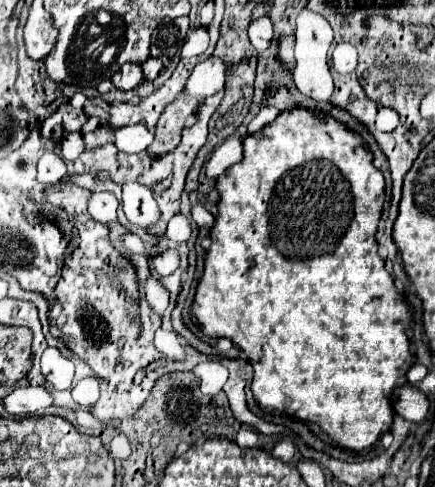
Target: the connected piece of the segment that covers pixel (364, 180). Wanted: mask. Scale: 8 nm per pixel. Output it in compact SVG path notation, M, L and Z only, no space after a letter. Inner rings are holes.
M293 108L293 110L287 110L287 112L281 112L271 124L267 124L263 130L255 132L255 134L249 134L245 140L243 140L243 160L239 164L233 164L231 168L227 168L219 178L217 178L217 190L219 190L219 196L221 196L221 202L219 202L219 216L215 218L215 226L211 230L211 248L207 252L207 260L205 260L205 272L197 284L197 294L195 294L195 300L193 300L193 306L191 306L191 312L193 316L199 320L201 324L201 330L207 334L207 336L213 336L213 338L229 338L233 344L237 344L245 354L247 358L251 360L253 364L253 384L251 384L251 390L253 390L253 396L259 404L259 408L265 412L265 414L287 414L287 416L293 416L297 420L303 420L317 436L321 434L327 434L329 440L335 444L335 446L341 446L343 450L349 450L349 452L371 452L373 446L381 440L381 436L385 432L391 432L391 426L393 426L393 416L395 416L395 410L393 410L393 392L401 386L407 384L407 370L415 364L415 356L413 352L409 350L409 336L405 332L405 328L412 326L413 313L409 313L409 305L403 302L403 298L397 293L397 288L393 284L393 276L385 270L385 262L383 258L379 256L377 252L377 242L375 242L375 232L377 232L377 222L381 218L381 210L383 210L383 200L385 200L385 180L383 180L383 174L373 166L373 154L369 150L365 150L363 146L363 138L345 128L341 122L337 122L335 118L323 118L323 116L317 116L315 112L307 110L307 108Z

